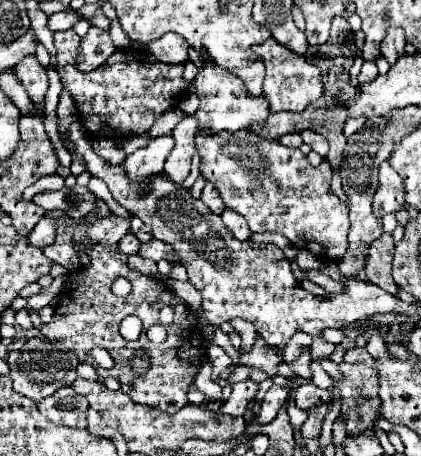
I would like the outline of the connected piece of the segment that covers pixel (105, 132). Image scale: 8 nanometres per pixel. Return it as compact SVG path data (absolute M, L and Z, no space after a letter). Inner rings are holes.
M72 29L54 33L54 47L62 87L72 93L80 121L92 135L112 139L122 139L126 135L144 135L164 111L176 107L182 97L190 93L192 83L182 77L184 65L160 63L152 59L150 53L134 57L112 55L110 59L114 59L114 63L84 73L76 67L76 55L80 55L80 37Z

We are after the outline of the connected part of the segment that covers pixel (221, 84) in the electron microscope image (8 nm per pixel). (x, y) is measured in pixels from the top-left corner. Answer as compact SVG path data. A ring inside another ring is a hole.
M202 53L202 67L198 69L194 85L196 85L196 95L200 99L200 107L196 111L200 129L210 129L210 133L218 133L222 129L238 131L238 129L248 129L252 123L266 121L266 115L268 115L266 99L262 97L250 99L244 91L244 83L232 73L226 73L214 63L208 63L208 57L204 53Z

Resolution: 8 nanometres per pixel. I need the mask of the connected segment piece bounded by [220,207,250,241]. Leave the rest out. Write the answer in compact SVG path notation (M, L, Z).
M226 207L226 209L220 213L220 217L222 217L224 225L232 231L232 235L234 235L236 239L246 241L246 239L250 237L250 229L248 229L248 225L246 225L246 219L240 217L240 215L236 215L236 211L232 211L230 207Z

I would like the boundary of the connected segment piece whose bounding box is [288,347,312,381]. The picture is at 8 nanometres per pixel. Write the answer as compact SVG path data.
M304 347L304 351L300 353L300 357L296 359L296 361L292 361L292 363L288 363L288 367L298 375L298 377L302 377L302 379L310 379L310 359L312 359L312 355L310 355L310 347Z

